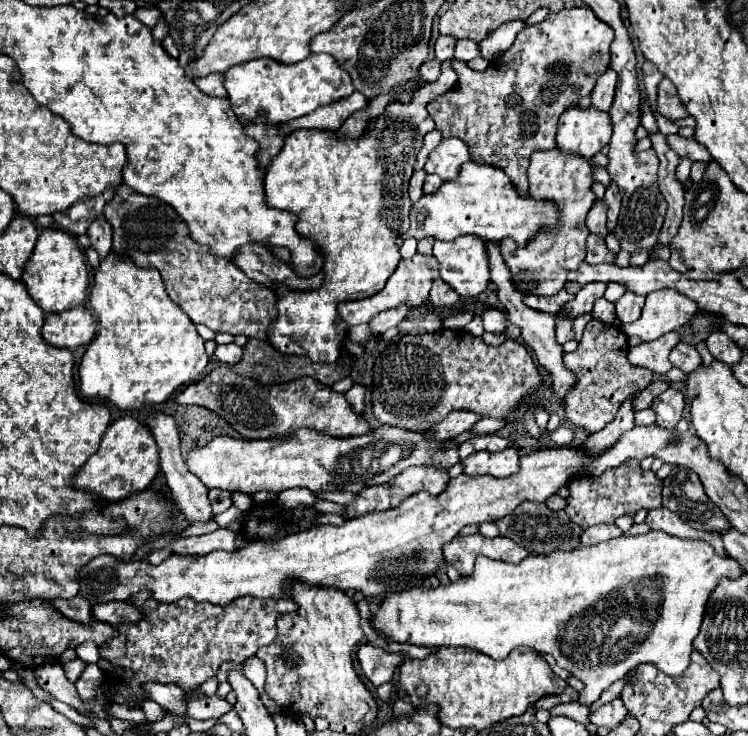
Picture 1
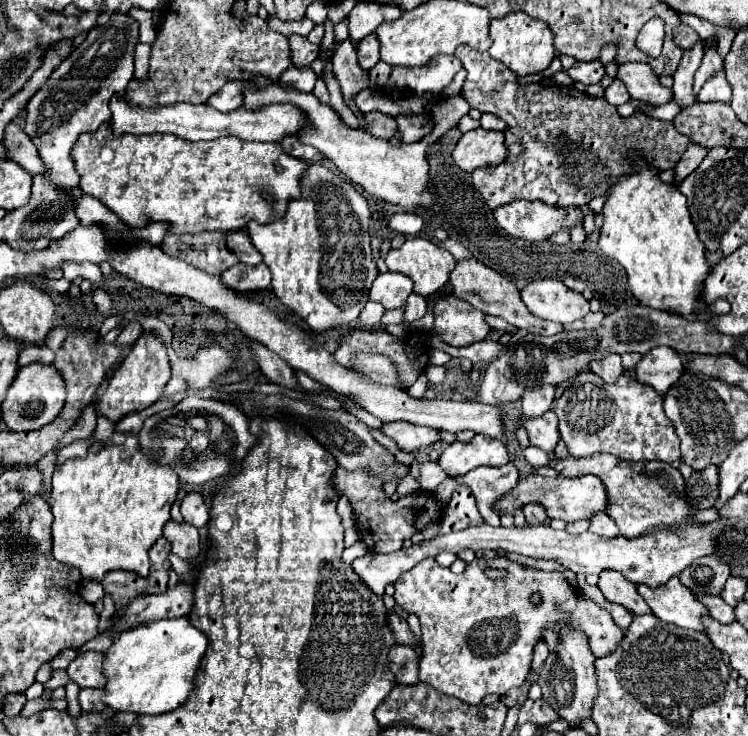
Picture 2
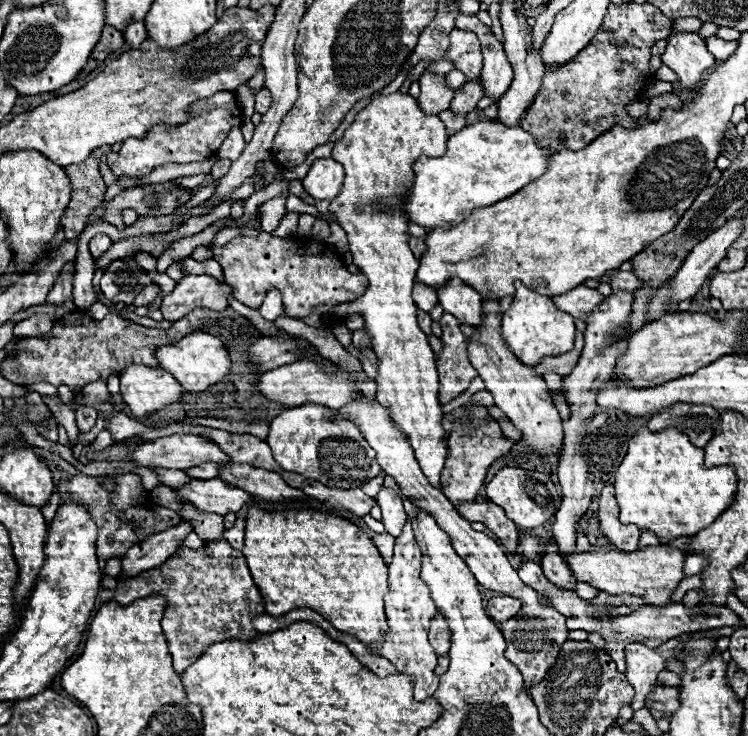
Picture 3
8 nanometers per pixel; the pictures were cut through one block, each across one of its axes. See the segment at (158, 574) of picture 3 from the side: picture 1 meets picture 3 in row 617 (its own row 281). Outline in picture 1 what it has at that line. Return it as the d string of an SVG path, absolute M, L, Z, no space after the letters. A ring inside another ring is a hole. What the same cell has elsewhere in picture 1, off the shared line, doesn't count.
M122 184L104 206L104 216L114 228L114 252L130 258L138 268L156 268L162 274L170 298L186 310L194 324L204 324L214 332L266 340L266 328L276 320L274 290L252 282L234 262L214 256L208 246L192 240L188 224L170 204L138 194Z

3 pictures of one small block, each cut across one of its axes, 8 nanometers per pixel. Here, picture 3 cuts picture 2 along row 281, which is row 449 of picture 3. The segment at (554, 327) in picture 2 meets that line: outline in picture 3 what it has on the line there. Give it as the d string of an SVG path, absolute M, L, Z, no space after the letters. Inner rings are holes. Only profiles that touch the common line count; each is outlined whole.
M492 422L492 426L480 426L478 430L454 430L454 432L450 432L450 438L448 438L450 454L448 454L446 466L442 470L442 486L444 486L446 498L454 506L460 506L464 502L474 502L474 498L478 496L478 490L482 488L488 466L494 460L498 460L502 454L506 454L512 448L512 444L514 442L506 440L502 436L500 426L494 422Z

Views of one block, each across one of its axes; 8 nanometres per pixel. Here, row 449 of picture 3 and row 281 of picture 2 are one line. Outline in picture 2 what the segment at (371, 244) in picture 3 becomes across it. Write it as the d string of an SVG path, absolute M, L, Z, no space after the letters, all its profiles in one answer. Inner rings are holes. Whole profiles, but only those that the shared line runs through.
M414 238L404 242L402 248L392 248L386 256L386 266L392 272L412 278L414 292L428 298L448 282L448 274L454 270L456 260L434 242Z

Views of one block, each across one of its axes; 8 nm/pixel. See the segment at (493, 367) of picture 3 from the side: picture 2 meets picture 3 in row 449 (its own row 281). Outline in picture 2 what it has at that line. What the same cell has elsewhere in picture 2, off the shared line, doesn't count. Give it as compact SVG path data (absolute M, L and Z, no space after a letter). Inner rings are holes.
M532 280L520 292L526 308L544 320L570 324L588 314L588 300L580 292L572 292L560 280Z

